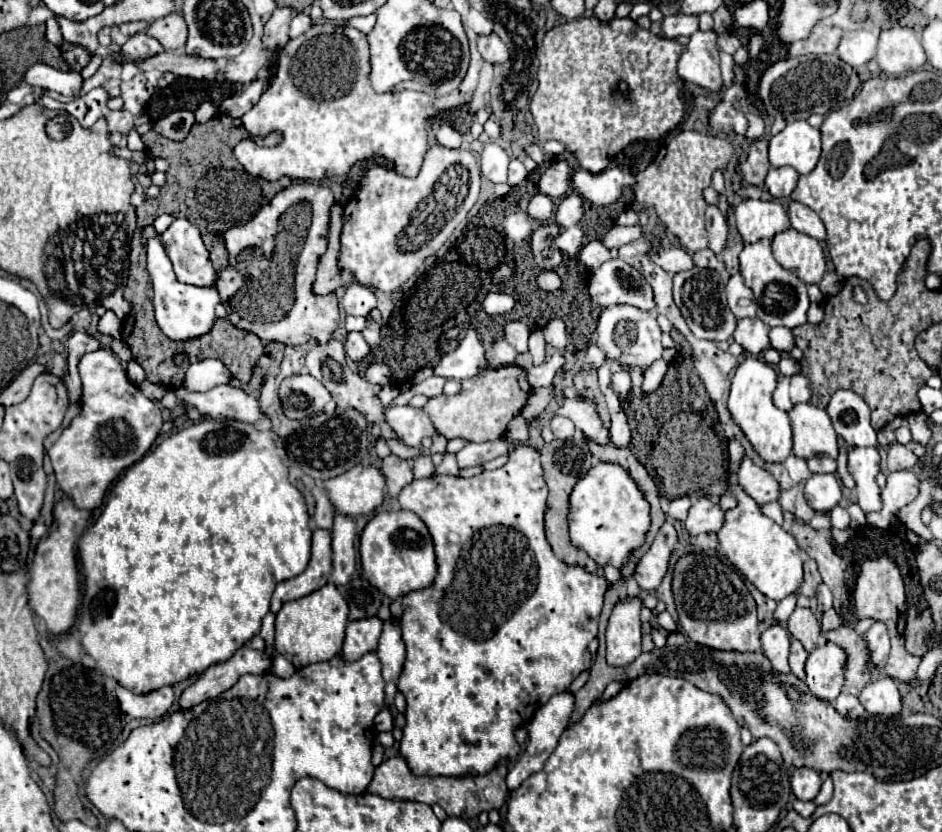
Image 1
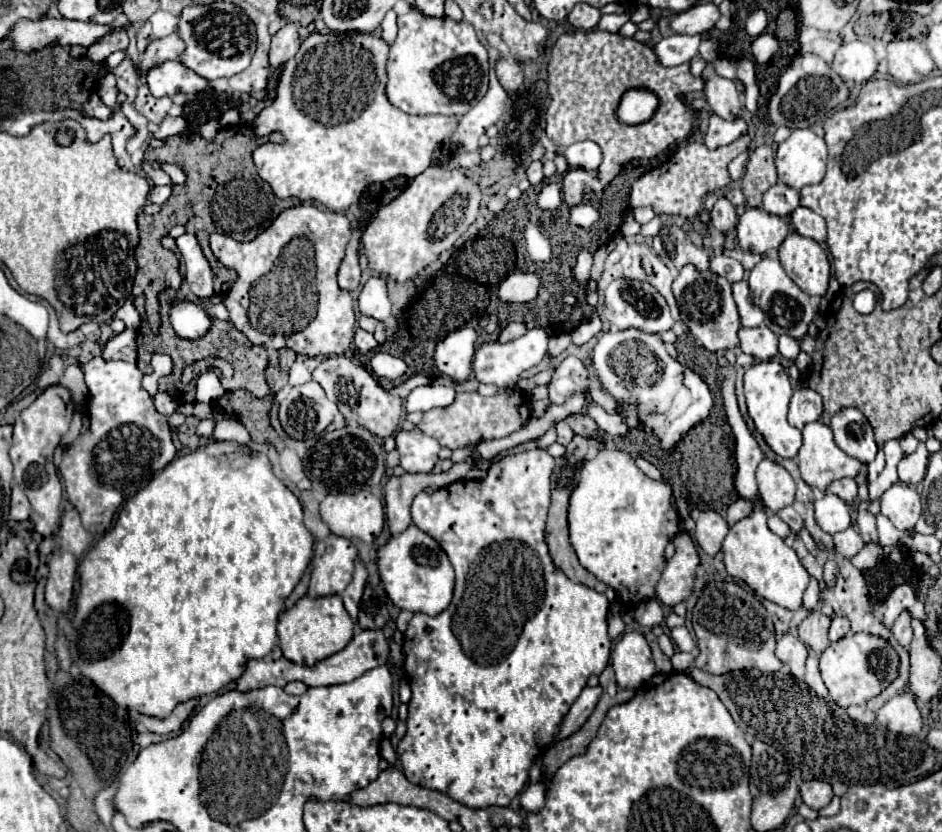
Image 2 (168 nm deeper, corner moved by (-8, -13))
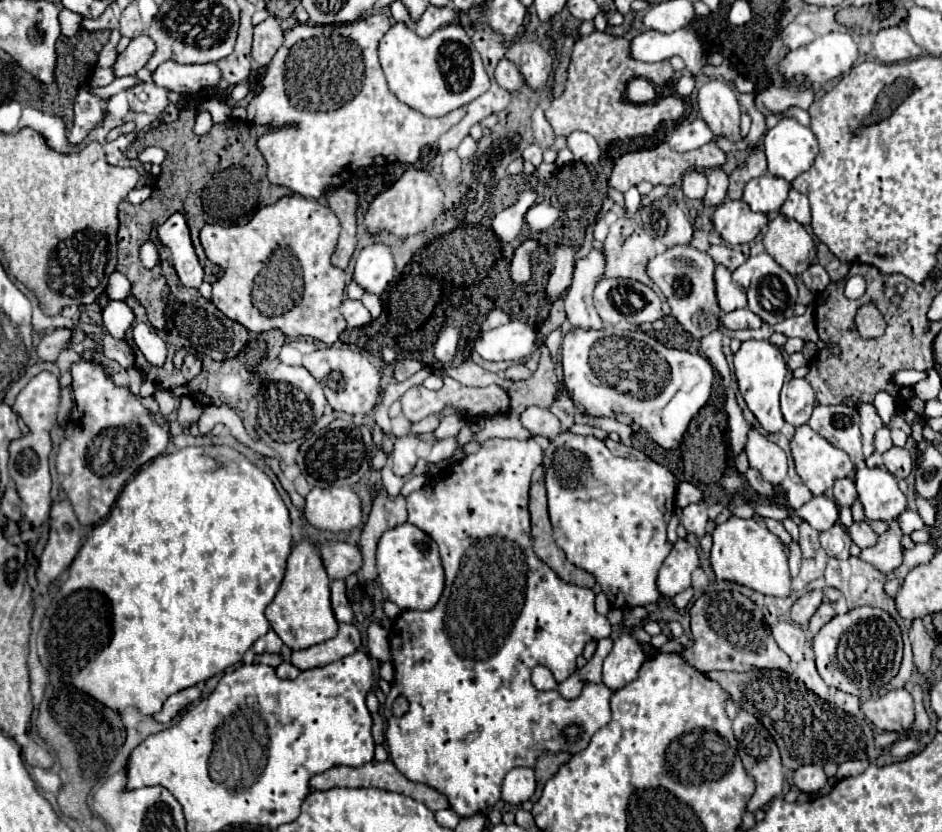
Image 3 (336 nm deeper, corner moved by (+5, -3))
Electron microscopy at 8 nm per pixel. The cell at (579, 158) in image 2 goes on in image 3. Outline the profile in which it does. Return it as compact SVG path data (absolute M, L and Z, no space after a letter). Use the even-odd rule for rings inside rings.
M576 130L566 138L566 142L568 142L568 148L574 154L576 162L584 162L584 164L600 162L600 148L590 134Z

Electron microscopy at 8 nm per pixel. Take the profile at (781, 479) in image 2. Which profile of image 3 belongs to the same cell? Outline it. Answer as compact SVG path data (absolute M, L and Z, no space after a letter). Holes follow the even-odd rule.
M750 430L748 434L746 456L750 460L750 468L758 470L760 476L772 486L780 486L782 480L786 478L788 472L786 454L756 430Z

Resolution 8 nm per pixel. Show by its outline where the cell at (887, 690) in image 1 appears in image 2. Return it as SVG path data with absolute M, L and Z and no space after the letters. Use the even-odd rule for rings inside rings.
M909 692L897 694L889 702L885 702L877 712L877 720L887 726L887 730L903 736L915 736L923 728L919 708L915 704L913 694Z

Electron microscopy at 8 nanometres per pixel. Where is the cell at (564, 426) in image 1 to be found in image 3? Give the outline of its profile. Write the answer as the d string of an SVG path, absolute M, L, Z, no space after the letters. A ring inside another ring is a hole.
M528 408L526 412L522 412L520 422L536 436L556 438L562 432L560 420L548 408Z

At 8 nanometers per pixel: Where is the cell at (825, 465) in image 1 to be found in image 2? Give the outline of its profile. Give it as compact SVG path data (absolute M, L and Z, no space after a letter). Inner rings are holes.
M843 478L843 480L837 480L829 486L829 492L837 494L843 502L851 504L857 500L857 484L853 478Z

